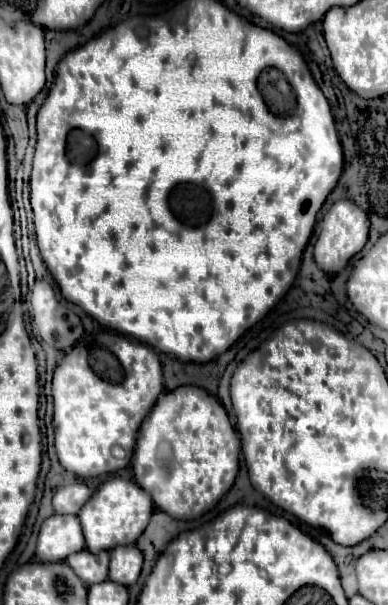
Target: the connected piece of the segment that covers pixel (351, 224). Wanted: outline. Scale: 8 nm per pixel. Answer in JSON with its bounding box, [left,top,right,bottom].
[313,200,369,274]

